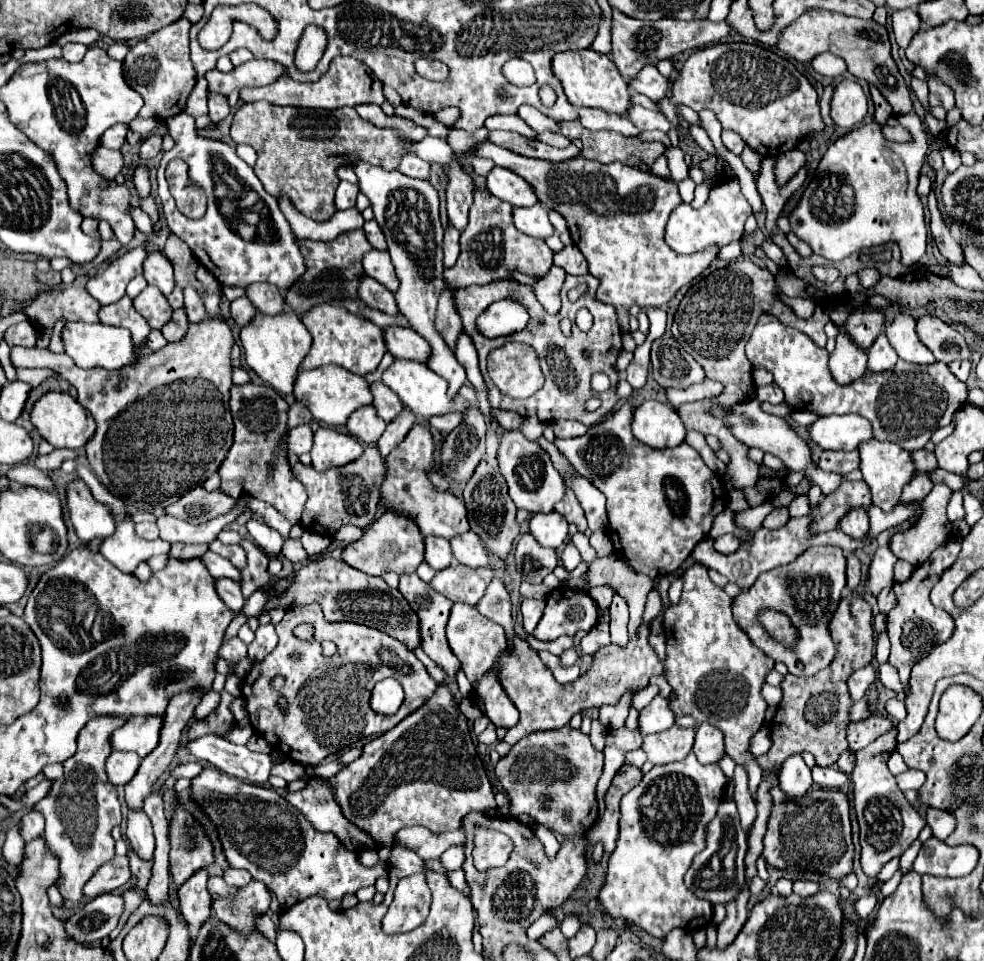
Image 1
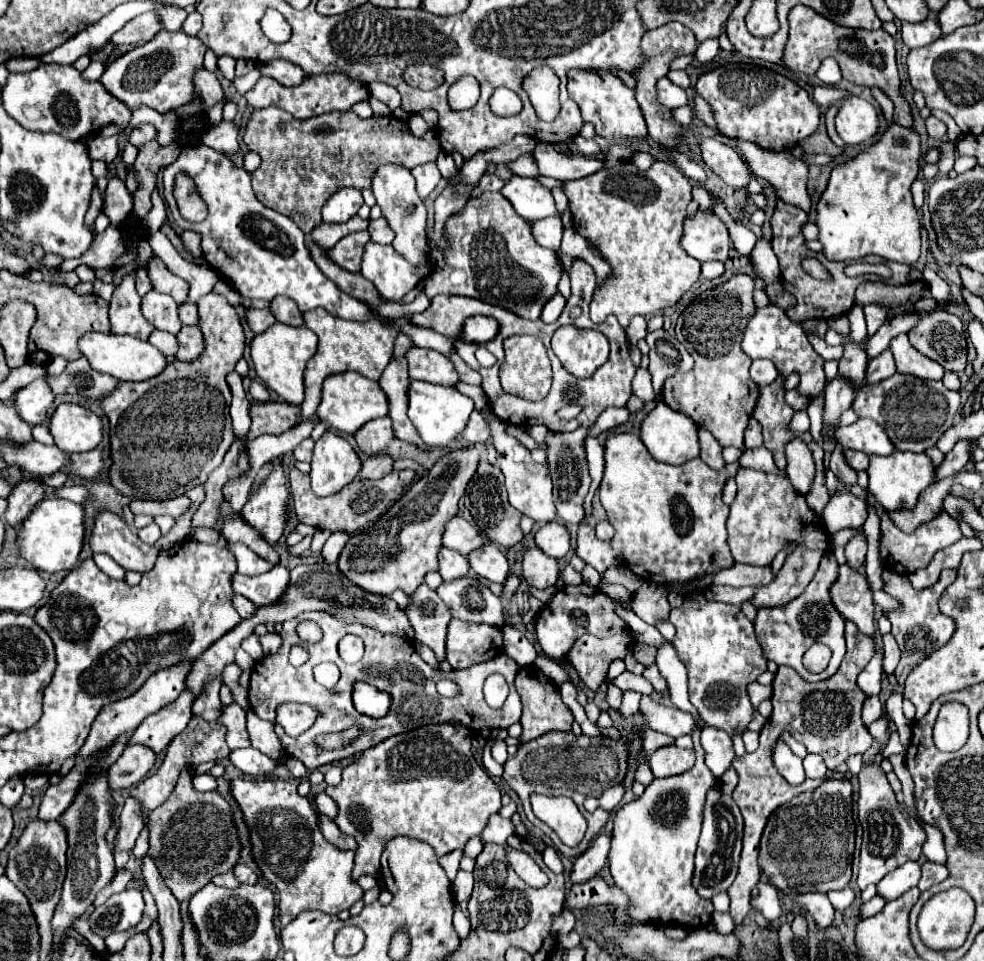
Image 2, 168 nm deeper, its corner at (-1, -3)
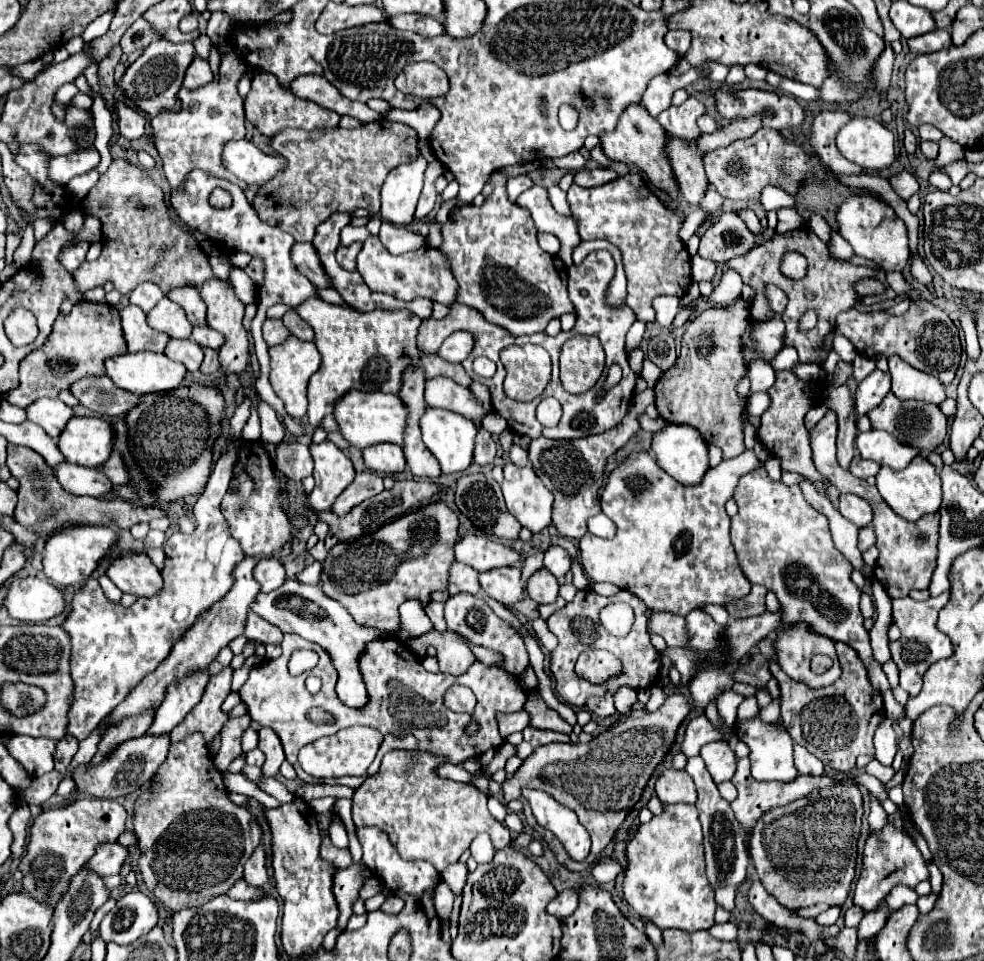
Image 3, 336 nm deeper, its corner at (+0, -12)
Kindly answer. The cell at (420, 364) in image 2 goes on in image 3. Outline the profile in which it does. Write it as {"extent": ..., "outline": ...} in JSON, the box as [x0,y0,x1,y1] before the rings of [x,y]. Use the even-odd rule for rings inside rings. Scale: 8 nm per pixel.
{"extent":[426,376,484,422],"outline":[[[434,376],[426,380],[426,404],[434,408],[446,408],[452,412],[458,412],[472,422],[480,420],[484,416],[482,404],[476,400],[476,396],[470,392],[470,388],[462,388],[460,384],[454,384],[448,376]]]}

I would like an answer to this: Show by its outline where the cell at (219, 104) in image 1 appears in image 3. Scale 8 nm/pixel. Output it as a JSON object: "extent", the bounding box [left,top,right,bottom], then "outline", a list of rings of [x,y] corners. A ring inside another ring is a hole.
{"extent":[184,56,214,90],"outline":[[[196,56],[194,62],[190,64],[190,68],[186,70],[184,86],[194,90],[194,88],[202,88],[202,84],[210,84],[210,80],[214,80],[214,76],[212,76],[212,70],[210,70],[208,62]]]}

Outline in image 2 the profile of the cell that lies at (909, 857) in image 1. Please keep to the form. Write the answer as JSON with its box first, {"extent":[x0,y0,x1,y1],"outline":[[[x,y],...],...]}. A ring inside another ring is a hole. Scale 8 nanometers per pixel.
{"extent":[877,863,921,901],"outline":[[[905,863],[903,867],[887,873],[879,883],[877,883],[877,895],[883,897],[885,901],[893,901],[901,897],[905,891],[915,887],[921,877],[921,867],[919,863]]]}

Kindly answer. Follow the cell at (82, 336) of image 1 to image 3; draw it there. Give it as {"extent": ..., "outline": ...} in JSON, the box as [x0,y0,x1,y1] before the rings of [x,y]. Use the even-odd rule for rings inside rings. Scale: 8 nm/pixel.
{"extent":[106,352,186,394],"outline":[[[154,352],[112,356],[106,360],[106,376],[122,390],[134,394],[166,392],[182,384],[186,368],[180,362]]]}

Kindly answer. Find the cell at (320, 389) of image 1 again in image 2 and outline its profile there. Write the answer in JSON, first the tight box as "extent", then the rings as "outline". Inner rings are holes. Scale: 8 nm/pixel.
{"extent":[317,373,389,433],"outline":[[[339,373],[331,375],[323,383],[323,399],[317,409],[317,415],[321,421],[325,421],[329,427],[343,431],[343,433],[355,433],[359,431],[367,421],[387,417],[389,413],[389,401],[385,391],[379,387],[377,381],[371,381],[359,373]]]}

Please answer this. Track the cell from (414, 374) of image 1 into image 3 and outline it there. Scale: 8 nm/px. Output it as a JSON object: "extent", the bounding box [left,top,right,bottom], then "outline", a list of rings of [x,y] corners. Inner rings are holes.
{"extent":[420,406,476,474],"outline":[[[426,406],[426,412],[420,418],[420,430],[422,430],[422,442],[434,454],[434,458],[440,462],[440,468],[444,474],[462,472],[472,464],[476,426],[470,420],[466,420],[464,416],[458,416],[456,412],[446,412],[444,408]]]}

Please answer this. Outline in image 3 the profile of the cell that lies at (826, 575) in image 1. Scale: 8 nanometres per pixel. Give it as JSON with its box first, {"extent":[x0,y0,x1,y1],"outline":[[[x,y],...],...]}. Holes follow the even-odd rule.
{"extent":[774,624,840,688],"outline":[[[782,624],[782,632],[778,632],[778,636],[774,636],[774,660],[780,664],[780,668],[792,678],[792,680],[798,680],[798,682],[804,682],[808,684],[810,688],[822,688],[822,686],[830,686],[834,684],[838,678],[840,678],[840,662],[836,658],[836,650],[834,650],[834,642],[830,642],[826,636],[818,636],[816,632],[810,632],[810,628],[802,628],[802,624],[790,624],[790,628],[786,628],[786,624]],[[814,654],[828,654],[832,660],[834,660],[834,666],[816,676],[810,672],[810,658]]]}

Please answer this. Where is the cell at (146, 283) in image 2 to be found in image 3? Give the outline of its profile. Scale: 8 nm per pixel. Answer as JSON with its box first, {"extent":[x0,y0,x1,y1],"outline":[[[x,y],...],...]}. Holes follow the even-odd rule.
{"extent":[130,282,164,312],"outline":[[[142,282],[136,290],[130,292],[130,304],[140,306],[144,312],[150,312],[152,306],[162,298],[164,294],[154,282]]]}

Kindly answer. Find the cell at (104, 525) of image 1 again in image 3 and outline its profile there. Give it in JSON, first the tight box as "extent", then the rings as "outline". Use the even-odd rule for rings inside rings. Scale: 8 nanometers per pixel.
{"extent":[106,552,162,596],"outline":[[[144,552],[120,554],[110,560],[106,576],[122,590],[134,596],[154,596],[162,588],[162,576]]]}

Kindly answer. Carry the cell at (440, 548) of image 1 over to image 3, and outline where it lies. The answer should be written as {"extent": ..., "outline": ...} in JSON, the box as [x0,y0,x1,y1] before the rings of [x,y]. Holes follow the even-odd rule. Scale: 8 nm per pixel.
{"extent":[448,562,480,594],"outline":[[[454,562],[450,566],[450,580],[448,580],[448,592],[458,594],[458,592],[470,592],[478,594],[480,582],[478,582],[478,572],[462,562]]]}

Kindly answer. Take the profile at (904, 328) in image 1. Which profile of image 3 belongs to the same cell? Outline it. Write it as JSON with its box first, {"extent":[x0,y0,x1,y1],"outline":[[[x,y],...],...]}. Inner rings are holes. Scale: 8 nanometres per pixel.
{"extent":[888,356,946,404],"outline":[[[890,356],[888,364],[892,376],[892,392],[900,400],[924,400],[940,404],[946,398],[944,384],[938,382],[936,376],[912,368],[900,356]]]}

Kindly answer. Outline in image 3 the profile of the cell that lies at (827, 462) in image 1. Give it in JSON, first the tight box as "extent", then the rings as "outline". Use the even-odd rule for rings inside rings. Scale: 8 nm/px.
{"extent":[850,454,880,478],"outline":[[[860,454],[854,456],[852,460],[852,466],[850,466],[850,472],[856,476],[856,478],[868,478],[868,476],[876,476],[880,470],[880,466],[872,460],[864,460]]]}

